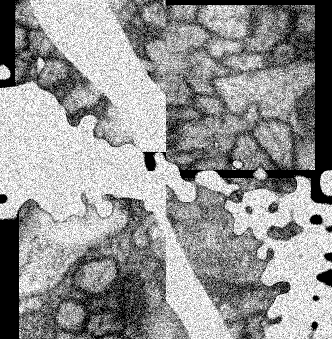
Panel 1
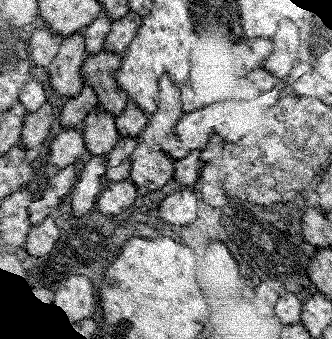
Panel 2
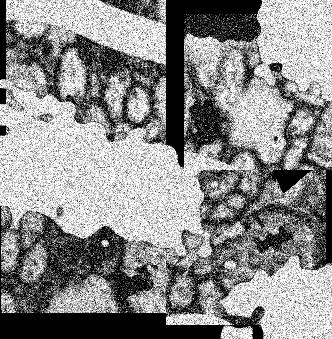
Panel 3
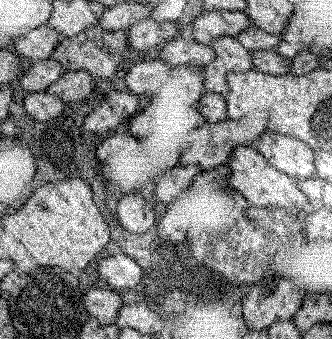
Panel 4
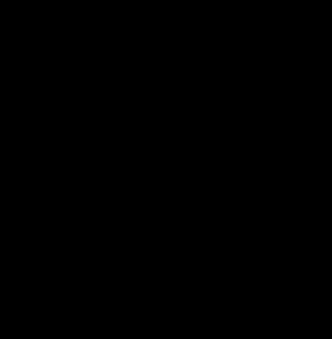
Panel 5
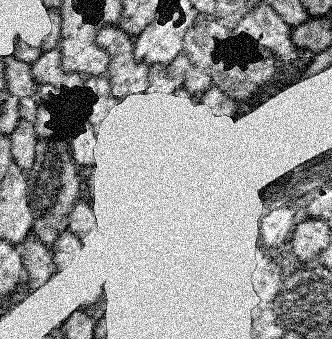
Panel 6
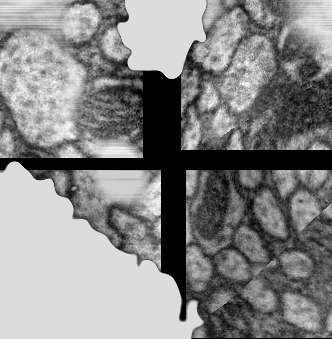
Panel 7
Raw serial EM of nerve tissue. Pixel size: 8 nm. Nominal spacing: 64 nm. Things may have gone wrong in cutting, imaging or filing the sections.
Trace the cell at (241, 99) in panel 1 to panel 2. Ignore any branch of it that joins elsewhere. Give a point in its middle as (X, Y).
(199, 14)

